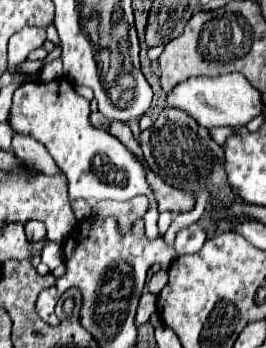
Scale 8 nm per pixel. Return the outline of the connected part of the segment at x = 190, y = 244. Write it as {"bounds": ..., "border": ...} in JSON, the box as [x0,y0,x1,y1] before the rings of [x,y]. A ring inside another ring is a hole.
{"bounds":[175,224,207,256],"border":[[[191,224],[191,226],[183,228],[181,232],[177,232],[177,238],[175,238],[177,256],[199,252],[205,238],[207,238],[207,234],[205,234],[205,228],[201,224]]]}

